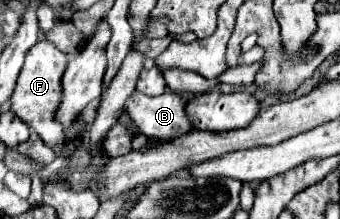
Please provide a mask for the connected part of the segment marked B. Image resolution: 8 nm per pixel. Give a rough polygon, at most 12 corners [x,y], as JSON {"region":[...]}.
{"region":[[135,90],[125,112],[149,138],[193,130],[175,92]]}

